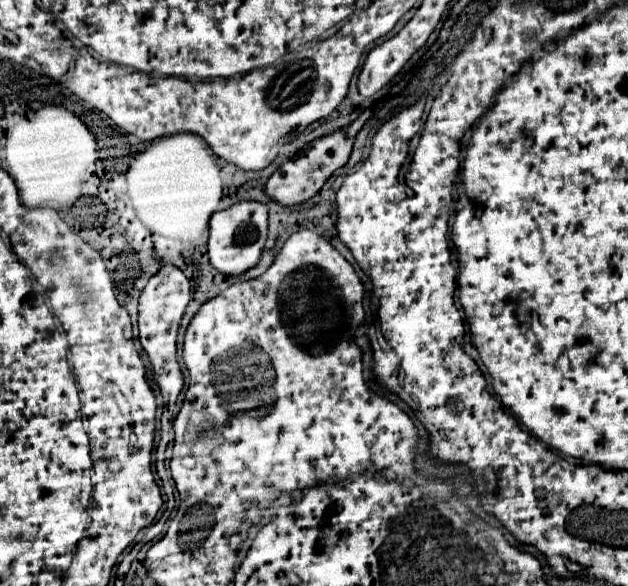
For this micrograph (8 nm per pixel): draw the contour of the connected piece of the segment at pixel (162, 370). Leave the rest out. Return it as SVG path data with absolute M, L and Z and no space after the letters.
M171 264L163 266L155 276L151 276L151 280L147 282L147 286L143 288L139 296L139 342L145 354L149 356L153 380L157 382L163 394L165 406L169 408L177 406L177 396L181 394L181 388L183 388L183 374L177 364L175 342L177 342L177 330L181 324L181 316L187 308L189 298L191 298L189 280L177 266L171 266Z

